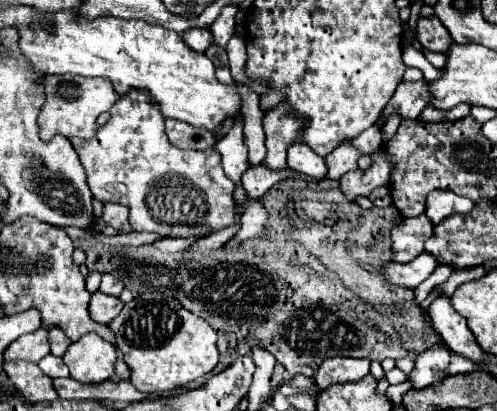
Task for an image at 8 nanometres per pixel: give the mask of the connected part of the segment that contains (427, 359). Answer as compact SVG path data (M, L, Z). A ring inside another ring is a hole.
M435 344L423 354L419 354L415 360L415 368L409 376L415 390L421 390L433 382L439 382L443 378L441 372L449 364L449 360L451 360L451 352L447 350L445 344Z

